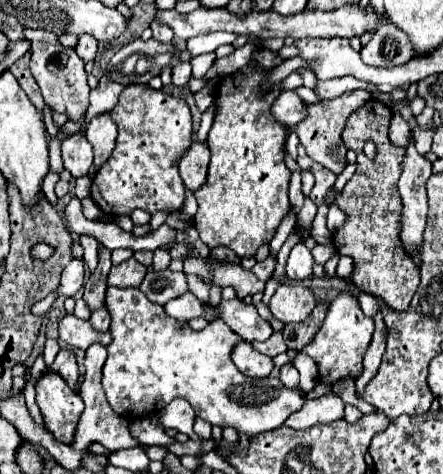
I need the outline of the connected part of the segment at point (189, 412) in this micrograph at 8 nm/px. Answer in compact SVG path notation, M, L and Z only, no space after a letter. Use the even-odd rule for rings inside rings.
M182 398L172 400L170 404L166 404L166 408L160 414L160 424L162 428L174 428L178 432L188 434L192 440L201 442L202 439L194 434L194 410L190 408L190 404Z

